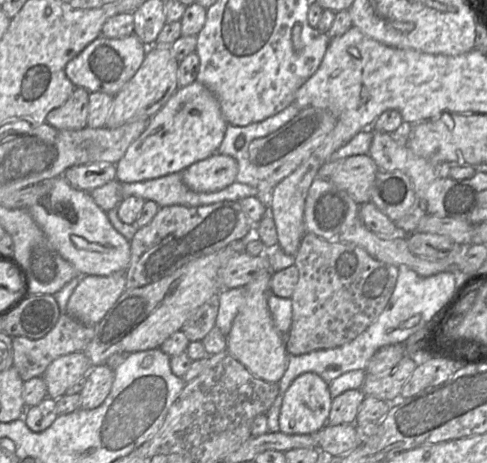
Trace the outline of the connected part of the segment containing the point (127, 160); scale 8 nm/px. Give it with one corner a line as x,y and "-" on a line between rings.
196,81
179,87
115,164
116,179
134,183
183,171
218,151
227,126
219,102
208,88

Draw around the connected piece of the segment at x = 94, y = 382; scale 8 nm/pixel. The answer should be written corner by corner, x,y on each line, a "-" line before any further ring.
106,364
92,367
86,375
86,383
80,393
80,409
92,410
99,407
112,388
115,372

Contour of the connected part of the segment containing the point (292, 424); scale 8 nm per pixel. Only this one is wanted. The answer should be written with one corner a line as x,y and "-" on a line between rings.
313,372
299,375
283,397
280,431
290,435
314,435
327,425
331,402
329,384
319,375

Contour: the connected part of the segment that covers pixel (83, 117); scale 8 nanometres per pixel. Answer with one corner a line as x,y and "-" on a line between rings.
76,87
66,102
51,110
46,116
46,123
66,130
80,130
87,126
89,92

